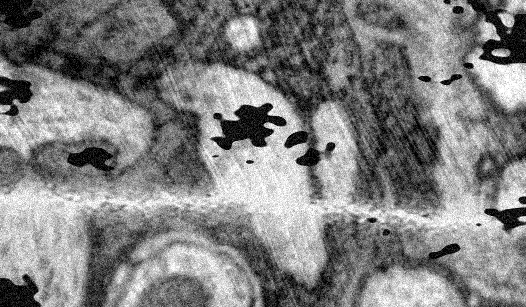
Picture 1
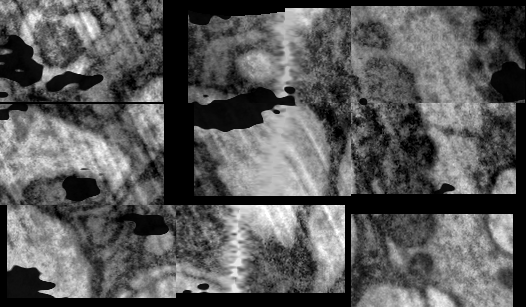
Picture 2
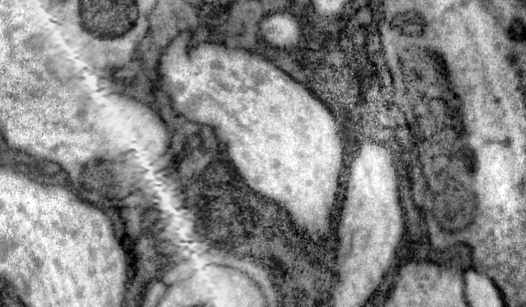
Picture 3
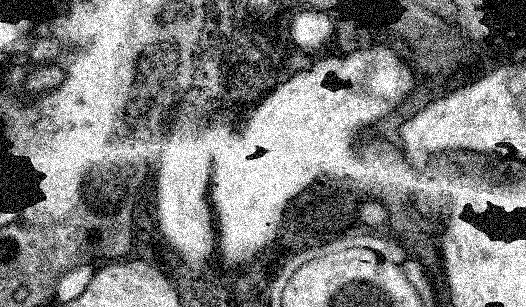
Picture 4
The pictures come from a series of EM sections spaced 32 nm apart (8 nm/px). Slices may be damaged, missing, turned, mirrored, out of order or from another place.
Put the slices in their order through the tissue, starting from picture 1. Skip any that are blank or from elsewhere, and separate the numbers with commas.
1, 4, 2, 3

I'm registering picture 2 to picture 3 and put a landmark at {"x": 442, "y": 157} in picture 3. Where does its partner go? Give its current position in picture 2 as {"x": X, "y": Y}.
{"x": 400, "y": 149}

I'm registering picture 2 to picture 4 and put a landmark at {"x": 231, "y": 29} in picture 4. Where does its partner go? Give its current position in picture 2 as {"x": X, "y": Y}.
{"x": 333, "y": 56}

